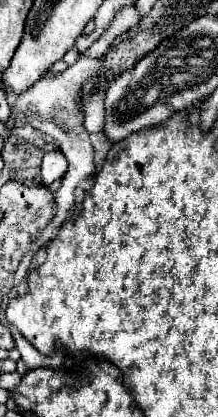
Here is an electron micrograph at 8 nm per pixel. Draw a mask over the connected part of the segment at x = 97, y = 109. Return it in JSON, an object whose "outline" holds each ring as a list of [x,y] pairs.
{"outline":[[[104,85],[100,91],[92,93],[92,97],[88,97],[90,101],[86,101],[84,107],[84,127],[86,131],[92,133],[102,129],[104,123],[104,91],[108,85]]]}

